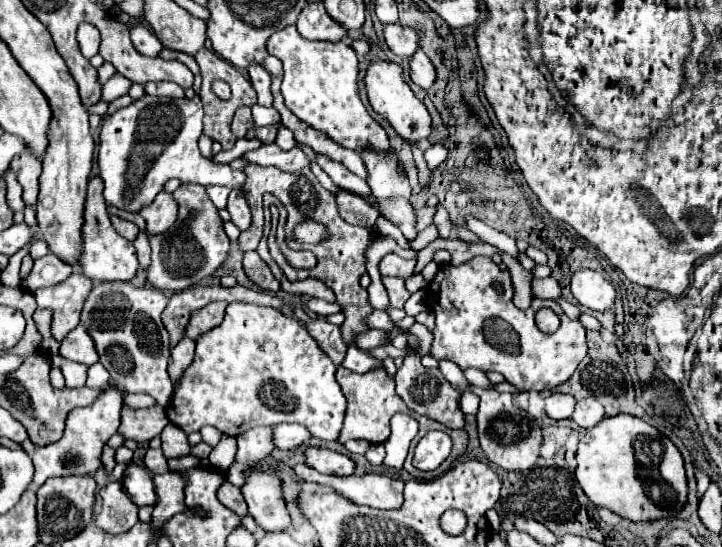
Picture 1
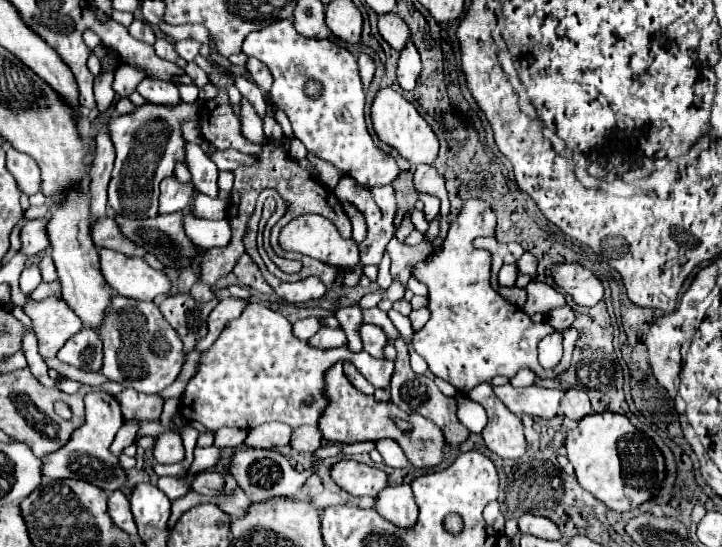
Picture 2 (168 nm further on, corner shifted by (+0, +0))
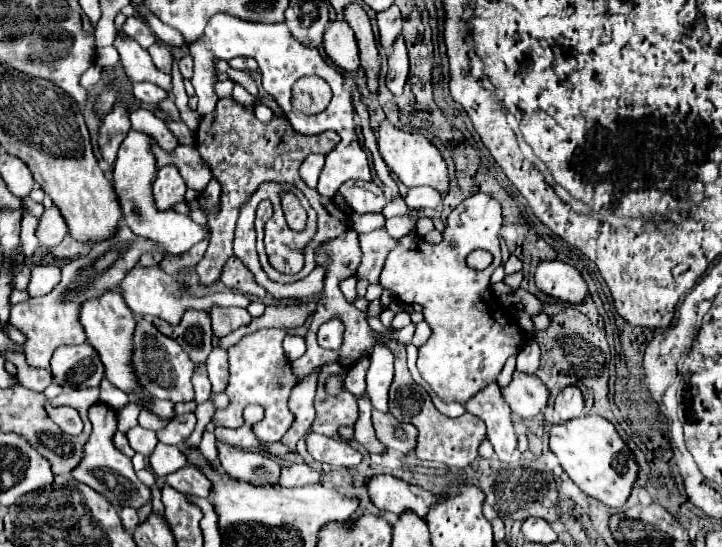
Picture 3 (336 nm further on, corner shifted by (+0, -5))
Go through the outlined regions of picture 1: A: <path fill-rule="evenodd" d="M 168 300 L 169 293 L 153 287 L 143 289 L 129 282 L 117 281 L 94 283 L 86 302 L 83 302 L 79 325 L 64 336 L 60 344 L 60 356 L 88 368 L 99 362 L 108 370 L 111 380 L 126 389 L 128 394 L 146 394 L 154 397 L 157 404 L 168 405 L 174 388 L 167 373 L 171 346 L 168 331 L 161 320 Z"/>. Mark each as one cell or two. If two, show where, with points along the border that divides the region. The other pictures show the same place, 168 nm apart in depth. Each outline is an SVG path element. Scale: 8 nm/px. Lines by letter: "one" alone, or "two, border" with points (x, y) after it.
A: two, border (79, 324), (85, 328), (93, 341), (99, 361)

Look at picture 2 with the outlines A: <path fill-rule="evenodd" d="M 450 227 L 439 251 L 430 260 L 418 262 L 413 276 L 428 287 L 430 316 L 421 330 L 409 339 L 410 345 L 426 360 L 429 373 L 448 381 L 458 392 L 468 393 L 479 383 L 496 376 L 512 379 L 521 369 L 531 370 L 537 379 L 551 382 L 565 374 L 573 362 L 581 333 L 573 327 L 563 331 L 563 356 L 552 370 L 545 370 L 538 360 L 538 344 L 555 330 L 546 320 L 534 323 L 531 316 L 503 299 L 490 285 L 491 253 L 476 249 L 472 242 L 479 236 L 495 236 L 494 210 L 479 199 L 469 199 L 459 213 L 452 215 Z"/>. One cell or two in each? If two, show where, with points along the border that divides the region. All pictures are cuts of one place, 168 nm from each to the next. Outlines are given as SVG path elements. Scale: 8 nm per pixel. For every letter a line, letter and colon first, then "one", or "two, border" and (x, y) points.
A: one

